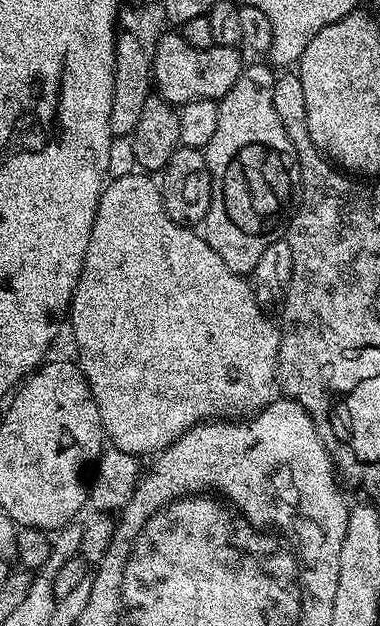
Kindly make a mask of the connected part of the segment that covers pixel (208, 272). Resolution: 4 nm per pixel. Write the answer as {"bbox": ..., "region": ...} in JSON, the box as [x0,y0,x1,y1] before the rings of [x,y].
{"bbox":[70,171,282,455],"region":[[[135,171],[136,173],[128,173],[125,177],[113,176],[111,180],[104,186],[104,190],[100,193],[100,202],[96,208],[96,218],[92,224],[92,230],[90,231],[90,239],[88,240],[88,250],[86,251],[86,259],[84,260],[84,266],[80,272],[80,278],[76,284],[76,290],[72,296],[70,302],[70,321],[72,317],[72,337],[76,340],[76,349],[80,352],[80,358],[78,358],[78,364],[84,378],[88,380],[88,386],[92,392],[92,398],[94,403],[98,407],[100,412],[100,422],[104,425],[105,438],[115,448],[121,449],[124,452],[132,453],[135,455],[143,455],[142,453],[152,453],[151,455],[159,454],[160,450],[165,449],[168,445],[172,445],[179,439],[180,436],[186,432],[187,429],[193,429],[195,425],[201,424],[209,419],[248,419],[257,413],[261,413],[264,408],[272,404],[274,400],[274,394],[278,389],[278,378],[276,375],[276,360],[278,359],[278,351],[280,350],[280,334],[282,332],[281,326],[276,325],[267,317],[266,314],[260,310],[261,302],[258,300],[257,294],[254,292],[253,286],[248,285],[243,276],[239,273],[235,273],[230,267],[226,267],[226,263],[222,263],[222,259],[208,246],[208,242],[204,240],[203,236],[199,232],[193,231],[191,228],[174,223],[170,219],[170,215],[164,209],[164,200],[160,194],[159,184],[155,180],[152,181],[151,176],[145,175],[143,172]]]}

